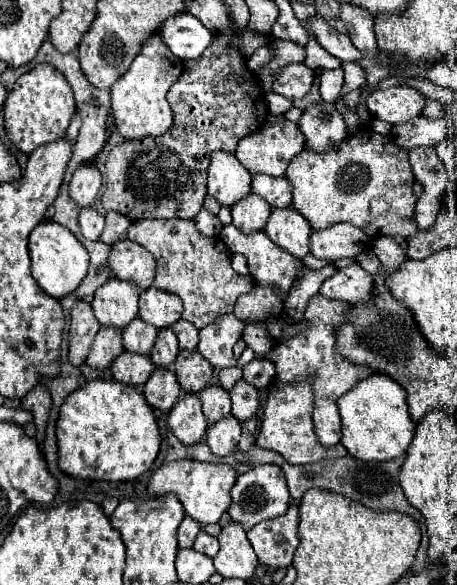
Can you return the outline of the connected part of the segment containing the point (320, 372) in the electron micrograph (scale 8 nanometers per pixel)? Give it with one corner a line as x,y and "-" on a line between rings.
320,293
314,295
308,301
308,307
300,321
306,327
298,335
274,341
274,347
268,353
264,353
264,359
272,361
276,367
276,383
290,385
298,381
310,381
314,391
314,411
312,411
314,431
324,447
332,447
340,441
340,417
338,417
338,409
334,407
338,397
350,391
354,385
358,385
360,379
366,379
374,373
364,365
350,363
338,351
336,333
344,323
348,323
348,313
352,311
352,307
354,305
348,301
326,299

